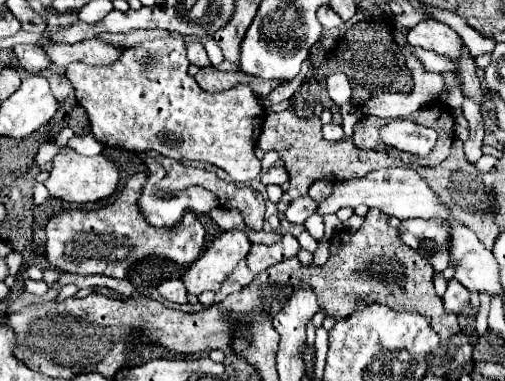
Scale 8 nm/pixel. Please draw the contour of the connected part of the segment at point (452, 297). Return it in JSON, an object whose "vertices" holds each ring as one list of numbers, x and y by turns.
{"vertices":[[451,279,449,287,447,287,445,295,443,295,445,309,451,311,451,313,455,313,455,315,461,315,465,311,465,307,469,305,469,301,471,301,471,293,459,281]]}

